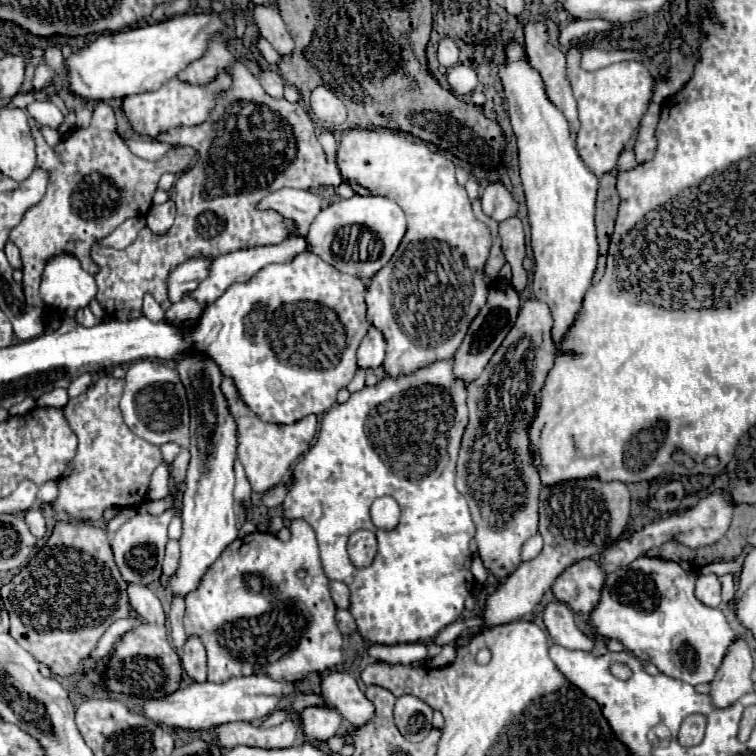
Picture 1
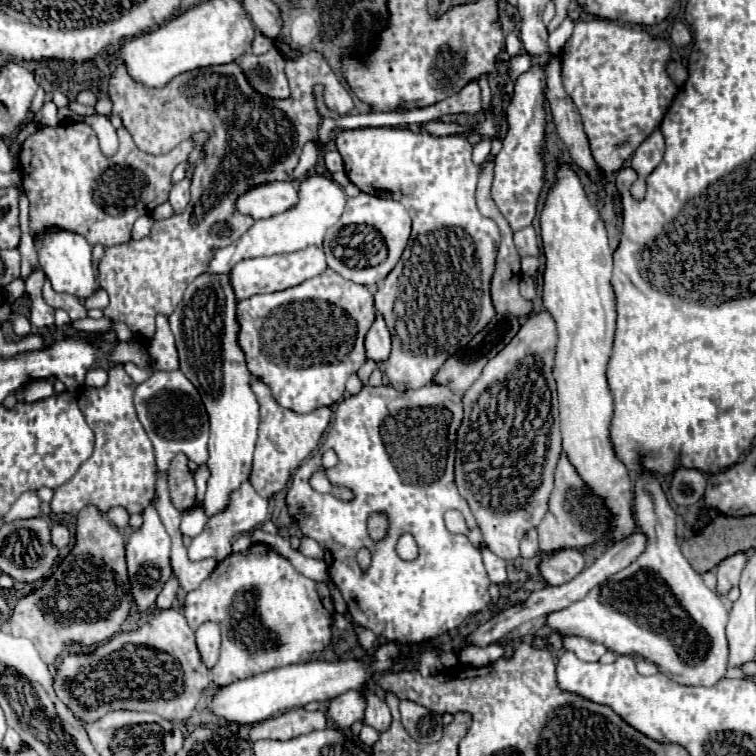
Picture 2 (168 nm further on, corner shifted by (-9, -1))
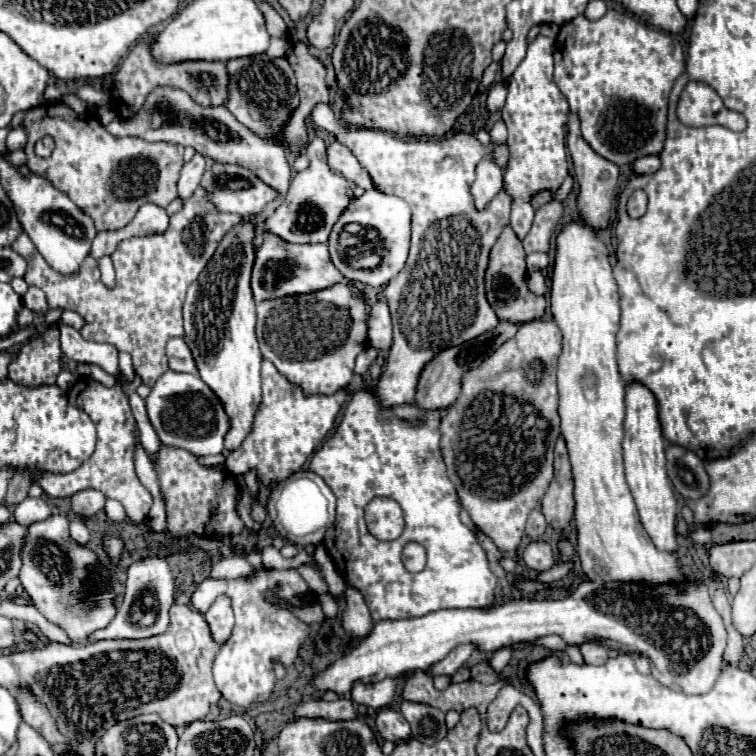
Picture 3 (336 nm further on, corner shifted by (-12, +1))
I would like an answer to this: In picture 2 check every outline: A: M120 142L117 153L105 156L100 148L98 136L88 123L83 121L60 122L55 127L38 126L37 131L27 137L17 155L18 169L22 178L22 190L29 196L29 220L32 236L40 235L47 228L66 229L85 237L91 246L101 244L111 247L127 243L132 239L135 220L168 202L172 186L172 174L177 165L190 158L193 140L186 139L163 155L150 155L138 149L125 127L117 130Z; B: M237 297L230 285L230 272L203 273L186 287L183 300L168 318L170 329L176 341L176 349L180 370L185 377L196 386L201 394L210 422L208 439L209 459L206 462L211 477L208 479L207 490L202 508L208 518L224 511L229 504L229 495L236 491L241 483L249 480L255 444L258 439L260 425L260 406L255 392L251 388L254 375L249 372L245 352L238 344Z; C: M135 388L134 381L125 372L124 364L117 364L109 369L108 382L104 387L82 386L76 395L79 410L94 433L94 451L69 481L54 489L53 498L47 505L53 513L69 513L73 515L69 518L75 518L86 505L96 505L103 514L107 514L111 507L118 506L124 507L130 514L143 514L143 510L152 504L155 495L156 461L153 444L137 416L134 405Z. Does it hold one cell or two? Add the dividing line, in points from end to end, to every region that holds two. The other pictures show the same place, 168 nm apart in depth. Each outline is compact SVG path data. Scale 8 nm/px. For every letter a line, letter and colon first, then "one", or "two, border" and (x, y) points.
A: one
B: one
C: one

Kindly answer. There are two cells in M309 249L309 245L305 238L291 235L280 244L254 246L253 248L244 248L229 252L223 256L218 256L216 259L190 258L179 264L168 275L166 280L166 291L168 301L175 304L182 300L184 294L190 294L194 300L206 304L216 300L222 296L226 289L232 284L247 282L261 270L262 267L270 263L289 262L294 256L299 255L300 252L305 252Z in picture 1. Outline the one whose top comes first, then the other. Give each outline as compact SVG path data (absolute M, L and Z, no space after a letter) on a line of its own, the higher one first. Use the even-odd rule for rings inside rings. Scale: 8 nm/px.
M291 235L286 238L280 244L254 246L253 248L244 248L229 252L223 256L218 256L216 259L212 259L208 268L208 276L200 282L200 285L196 287L196 290L191 292L191 297L202 304L212 302L216 298L222 296L226 289L232 284L247 282L261 270L262 267L267 266L270 263L283 263L289 262L294 256L299 255L300 252L305 252L309 249L309 245L305 238Z
M204 257L190 258L179 264L168 275L166 291L168 301L175 304L182 300L184 294L191 294L200 285L200 282L208 276L208 268L211 260Z

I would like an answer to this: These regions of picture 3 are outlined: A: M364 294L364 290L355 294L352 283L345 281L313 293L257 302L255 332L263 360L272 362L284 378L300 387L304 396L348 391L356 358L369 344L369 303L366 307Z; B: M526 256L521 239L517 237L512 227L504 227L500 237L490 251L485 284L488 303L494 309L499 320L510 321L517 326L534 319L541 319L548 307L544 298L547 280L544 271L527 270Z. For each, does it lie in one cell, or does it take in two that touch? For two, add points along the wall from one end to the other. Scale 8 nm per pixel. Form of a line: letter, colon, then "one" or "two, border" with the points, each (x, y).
A: one
B: two, border (528, 271), (526, 273), (527, 287), (532, 292), (543, 296)

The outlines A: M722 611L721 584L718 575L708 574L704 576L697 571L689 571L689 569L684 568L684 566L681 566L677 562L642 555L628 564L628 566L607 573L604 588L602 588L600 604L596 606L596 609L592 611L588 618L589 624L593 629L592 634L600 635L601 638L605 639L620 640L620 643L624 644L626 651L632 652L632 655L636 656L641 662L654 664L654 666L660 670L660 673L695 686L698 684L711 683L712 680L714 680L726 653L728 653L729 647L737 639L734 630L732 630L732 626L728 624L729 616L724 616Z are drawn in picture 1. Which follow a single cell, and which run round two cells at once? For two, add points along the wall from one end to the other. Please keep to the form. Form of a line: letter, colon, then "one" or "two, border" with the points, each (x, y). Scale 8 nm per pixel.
A: two, border (699, 573), (694, 582), (694, 594), (710, 607), (721, 608)

